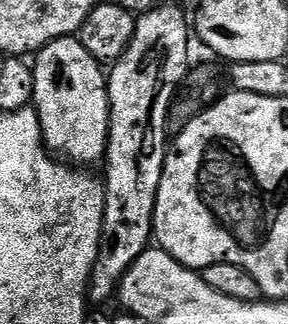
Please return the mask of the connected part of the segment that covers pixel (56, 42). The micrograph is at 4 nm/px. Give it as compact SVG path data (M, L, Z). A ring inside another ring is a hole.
M79 36L63 37L62 39L54 39L50 43L46 43L46 47L42 47L39 53L35 54L34 60L31 62L34 71L34 95L32 100L38 119L40 120L40 129L44 133L45 146L53 154L59 155L61 158L67 159L76 167L92 167L95 161L103 162L108 151L108 124L110 123L110 99L108 98L108 78L101 62L94 59L94 55L90 55L90 51L86 51L86 47L82 47Z

